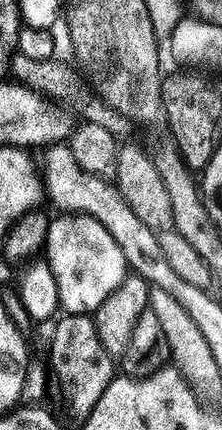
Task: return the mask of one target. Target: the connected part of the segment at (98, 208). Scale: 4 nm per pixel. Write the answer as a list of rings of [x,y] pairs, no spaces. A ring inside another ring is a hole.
[[[70,144],[50,146],[41,157],[41,176],[45,186],[45,197],[48,202],[59,208],[63,215],[86,215],[97,219],[109,235],[117,241],[127,261],[139,261],[139,265],[147,265],[147,261],[155,261],[155,265],[163,265],[166,261],[158,251],[156,232],[152,231],[133,213],[129,204],[118,188],[111,185],[97,173],[87,173],[78,165]]]

